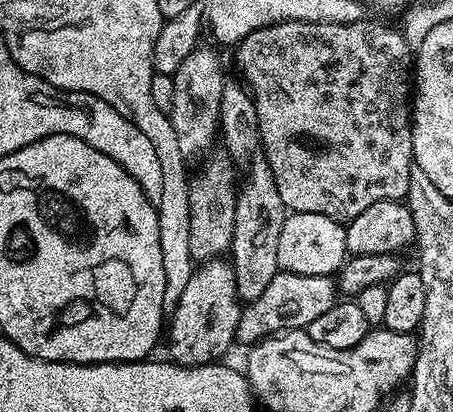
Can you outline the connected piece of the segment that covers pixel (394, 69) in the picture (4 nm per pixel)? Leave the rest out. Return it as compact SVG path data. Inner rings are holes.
M364 18L355 24L309 24L285 20L279 24L269 24L252 30L238 41L236 51L238 64L242 67L241 79L252 93L255 112L258 115L260 148L272 170L272 178L276 178L280 202L284 202L287 210L291 213L324 214L333 220L348 222L356 218L356 214L368 210L368 206L375 202L405 201L410 169L415 167L412 146L412 48L407 37L403 36L397 27L389 28L388 25L377 24L370 18Z

